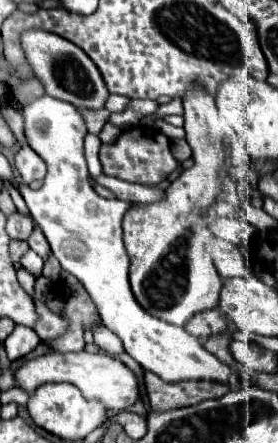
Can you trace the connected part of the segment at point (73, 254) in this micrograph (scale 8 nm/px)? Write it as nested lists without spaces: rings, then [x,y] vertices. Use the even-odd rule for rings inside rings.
[[[43,95],[23,107],[23,133],[29,147],[35,149],[47,165],[47,177],[41,189],[31,191],[27,185],[19,185],[29,213],[45,233],[61,267],[85,285],[87,293],[97,305],[103,325],[123,341],[125,351],[145,371],[155,373],[167,383],[219,381],[235,389],[255,385],[253,379],[239,377],[233,367],[225,365],[213,353],[209,353],[199,343],[199,339],[189,335],[183,327],[175,327],[151,317],[135,301],[129,287],[129,257],[125,253],[121,231],[123,215],[127,209],[131,209],[131,203],[103,199],[93,191],[83,155],[83,137],[87,129],[79,111],[71,103]]]

